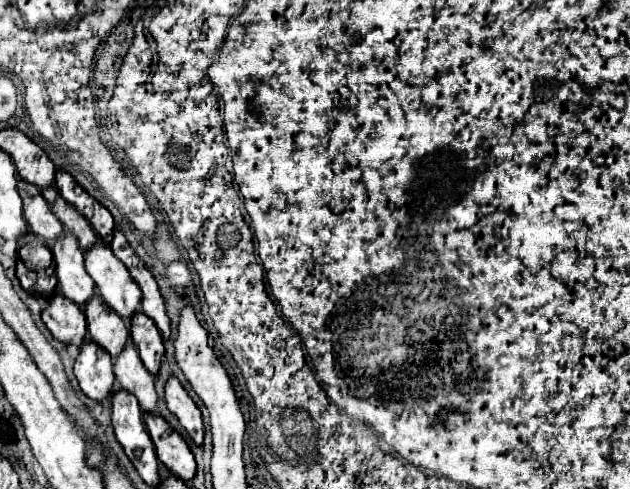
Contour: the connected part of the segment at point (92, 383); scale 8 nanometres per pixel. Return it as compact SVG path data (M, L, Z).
M90 338L80 344L80 354L74 362L74 374L80 390L92 400L102 400L114 390L116 378L112 374L112 358Z

